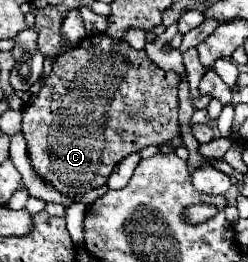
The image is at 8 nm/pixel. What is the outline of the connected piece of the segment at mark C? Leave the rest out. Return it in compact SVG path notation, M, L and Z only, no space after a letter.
M105 33L87 35L73 49L55 59L53 71L41 91L33 103L23 109L21 131L27 141L31 165L59 193L69 197L105 185L115 165L127 155L147 145L169 145L173 139L181 137L177 121L179 81L179 73L159 69L145 51L137 51L125 41L113 41Z

